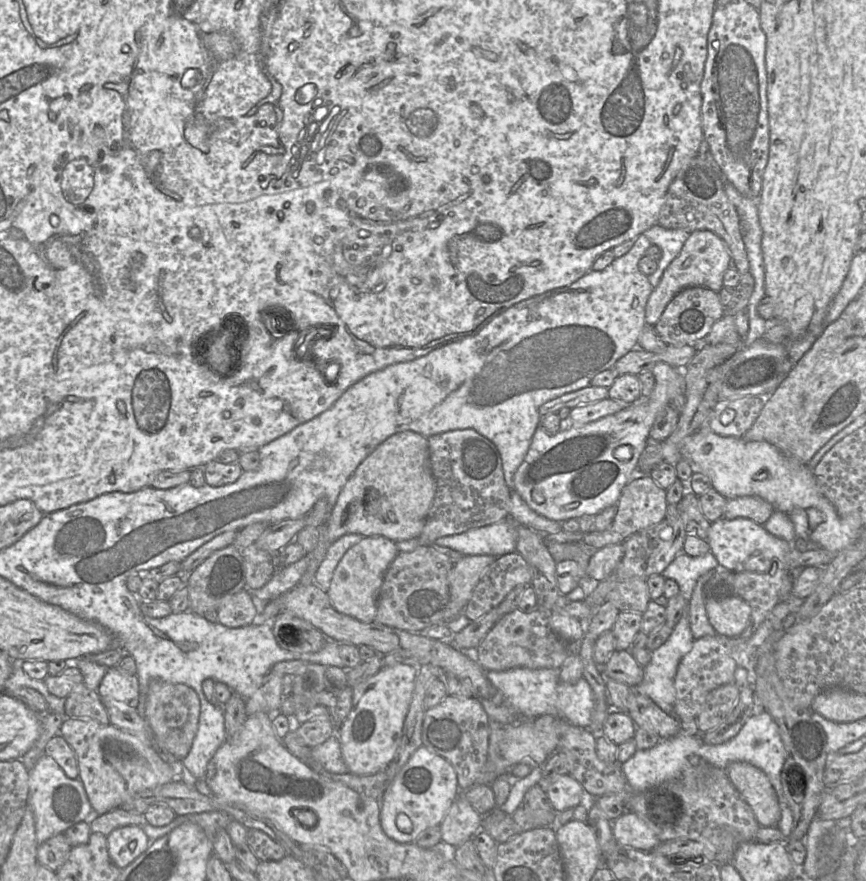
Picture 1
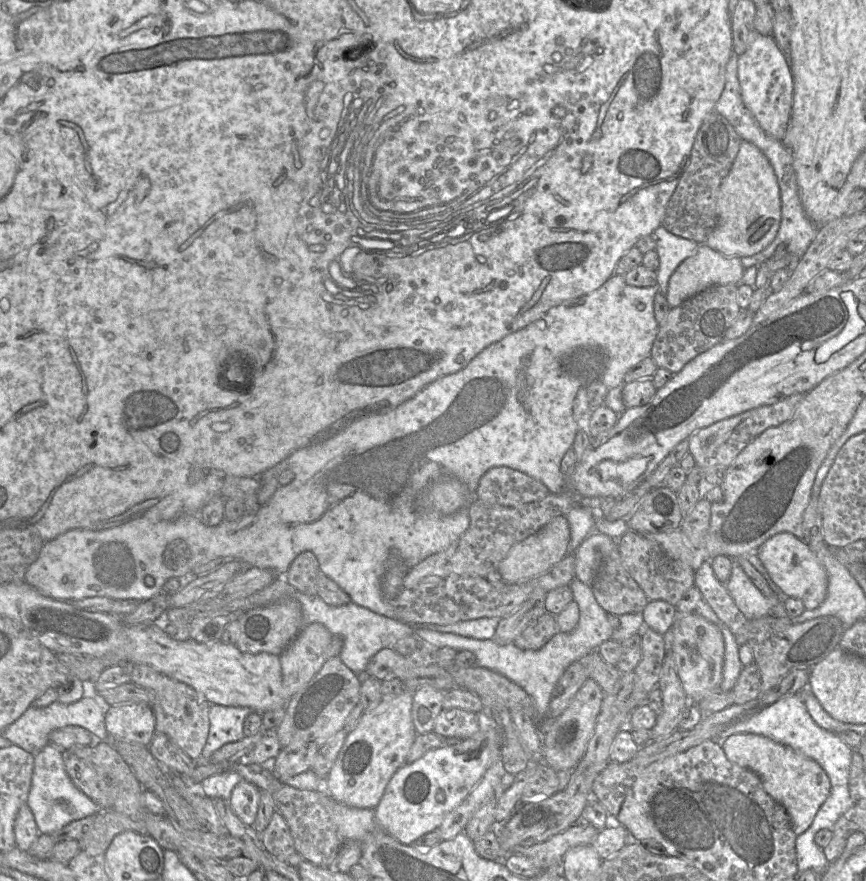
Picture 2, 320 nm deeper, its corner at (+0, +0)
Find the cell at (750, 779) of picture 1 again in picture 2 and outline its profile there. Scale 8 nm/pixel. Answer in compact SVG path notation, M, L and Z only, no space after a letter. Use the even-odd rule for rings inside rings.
M735 734L724 739L721 745L731 762L760 776L765 791L787 810L797 836L810 827L831 789L828 775L816 761L757 734Z

